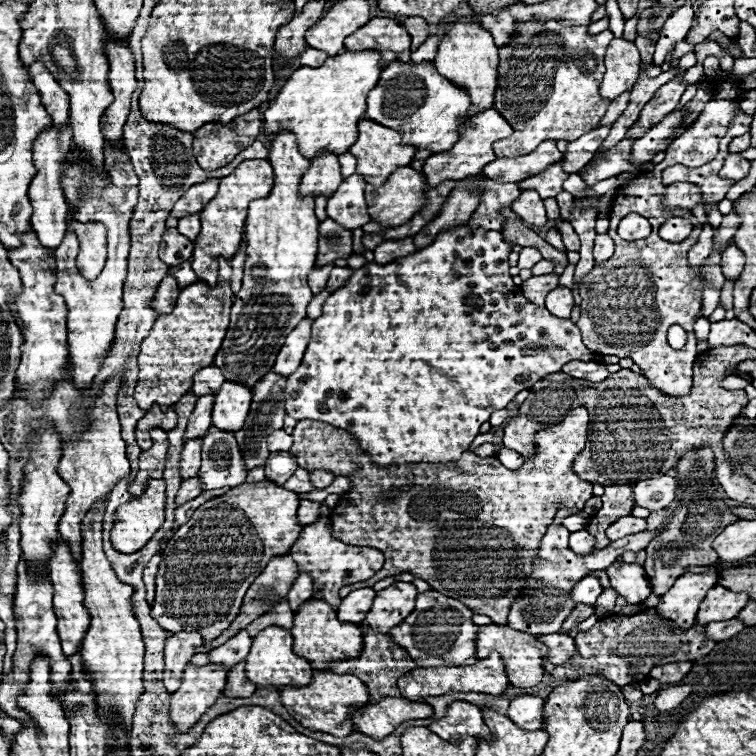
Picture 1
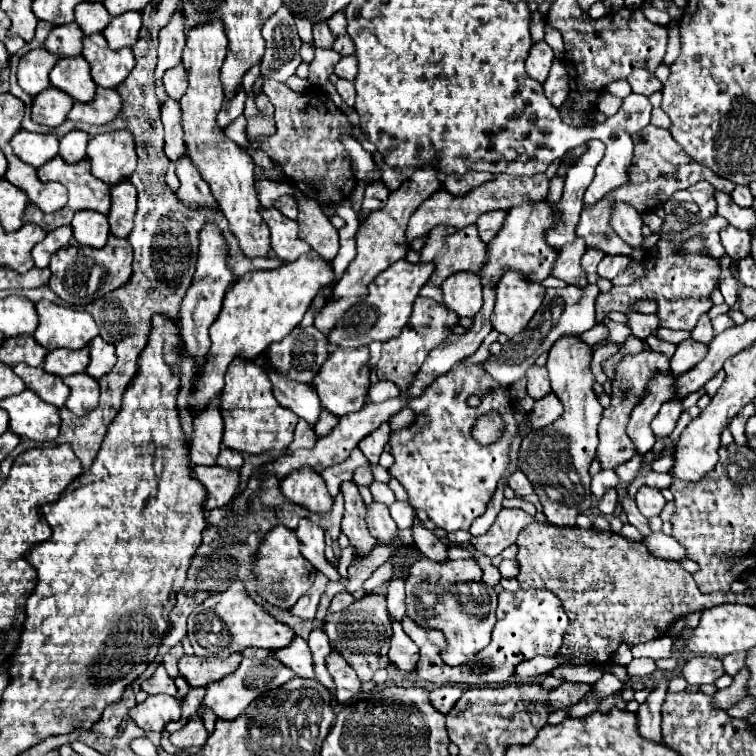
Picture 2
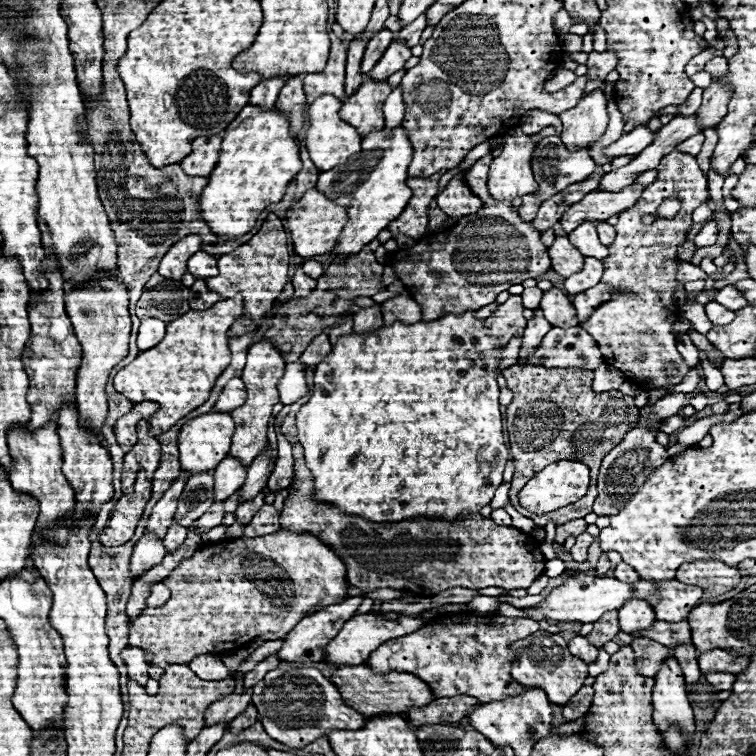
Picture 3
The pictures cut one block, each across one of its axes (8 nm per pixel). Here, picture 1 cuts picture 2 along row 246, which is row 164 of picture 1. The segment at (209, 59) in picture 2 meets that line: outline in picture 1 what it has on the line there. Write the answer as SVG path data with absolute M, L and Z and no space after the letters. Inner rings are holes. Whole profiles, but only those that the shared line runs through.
M244 160L230 176L220 180L220 190L216 198L212 198L206 208L200 212L202 230L194 242L192 268L200 280L212 282L218 280L218 258L232 260L240 250L244 236L244 222L248 216L248 204L256 198L266 198L274 186L274 172L268 160Z

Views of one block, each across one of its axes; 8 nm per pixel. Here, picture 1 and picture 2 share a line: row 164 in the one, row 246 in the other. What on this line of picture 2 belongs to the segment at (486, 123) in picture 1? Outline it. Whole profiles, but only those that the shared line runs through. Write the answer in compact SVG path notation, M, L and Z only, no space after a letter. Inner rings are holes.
M468 226L464 230L450 230L450 232L448 232L448 228L434 228L432 234L428 236L420 256L422 256L420 262L434 264L434 272L432 272L430 280L424 284L424 288L420 290L420 296L438 300L438 298L442 298L440 286L448 276L452 276L456 272L474 272L476 274L482 268L482 264L486 262L488 252L486 252L486 244L478 236L476 226Z

